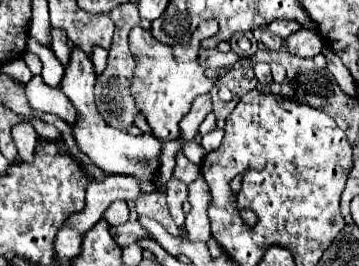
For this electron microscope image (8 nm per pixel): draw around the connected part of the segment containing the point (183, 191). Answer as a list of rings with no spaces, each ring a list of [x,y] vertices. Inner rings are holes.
[[[171,178],[167,188],[165,188],[165,194],[167,194],[167,204],[169,204],[169,210],[171,210],[175,224],[181,228],[181,232],[185,232],[185,226],[183,226],[185,214],[183,214],[181,204],[187,200],[187,184],[181,184],[179,180]]]

